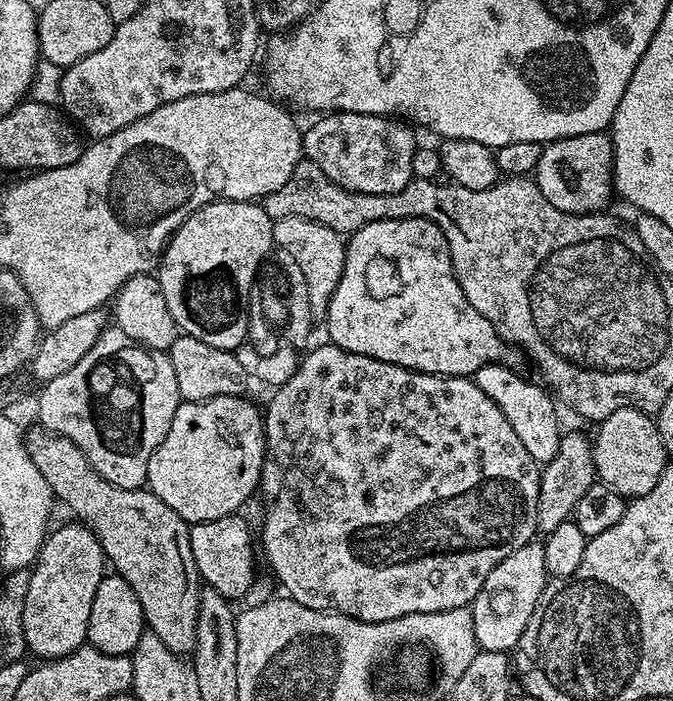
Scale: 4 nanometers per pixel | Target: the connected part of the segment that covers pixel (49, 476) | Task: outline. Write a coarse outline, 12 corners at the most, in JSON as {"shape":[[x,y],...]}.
{"shape":[[26,436],[50,490],[98,538],[171,652],[196,649],[190,527],[116,488],[64,436]]}

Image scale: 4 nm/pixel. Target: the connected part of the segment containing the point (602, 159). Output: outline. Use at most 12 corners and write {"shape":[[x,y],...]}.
{"shape":[[607,131],[551,140],[534,173],[542,198],[586,216],[613,199]]}

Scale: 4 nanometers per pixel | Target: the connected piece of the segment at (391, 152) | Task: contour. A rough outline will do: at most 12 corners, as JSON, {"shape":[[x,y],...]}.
{"shape":[[329,112],[303,155],[351,192],[394,194],[418,140],[396,118]]}

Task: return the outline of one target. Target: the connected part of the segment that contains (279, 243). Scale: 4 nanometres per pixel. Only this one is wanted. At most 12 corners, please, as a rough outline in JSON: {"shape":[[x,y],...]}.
{"shape":[[316,220],[273,223],[306,277],[313,321],[342,278],[345,237]]}

